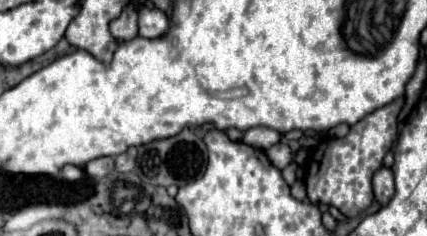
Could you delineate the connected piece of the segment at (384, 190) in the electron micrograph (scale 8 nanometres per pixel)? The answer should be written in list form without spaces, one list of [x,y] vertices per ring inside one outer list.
[[[381,168],[373,176],[373,194],[375,200],[381,206],[387,206],[395,194],[395,184],[393,184],[393,172],[389,168]]]

